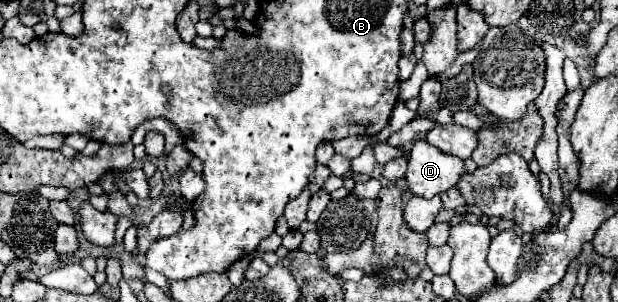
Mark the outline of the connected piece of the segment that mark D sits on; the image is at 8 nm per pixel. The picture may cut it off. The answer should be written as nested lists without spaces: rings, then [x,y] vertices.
[[[417,140],[409,152],[409,168],[405,180],[409,190],[421,198],[433,198],[457,184],[465,174],[461,158],[443,154],[425,140]]]

